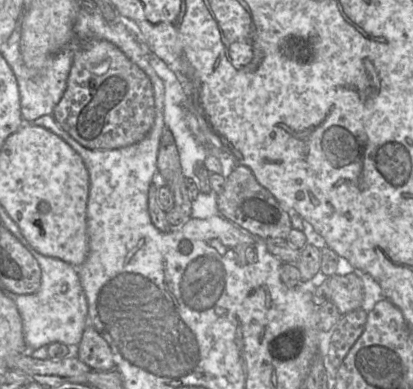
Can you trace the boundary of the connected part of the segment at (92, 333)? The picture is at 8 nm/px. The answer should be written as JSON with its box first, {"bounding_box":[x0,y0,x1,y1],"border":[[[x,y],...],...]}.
{"bounding_box":[78,324,115,371],"border":[[[88,324],[79,343],[78,358],[91,370],[110,371],[115,369],[113,354],[107,341]]]}

